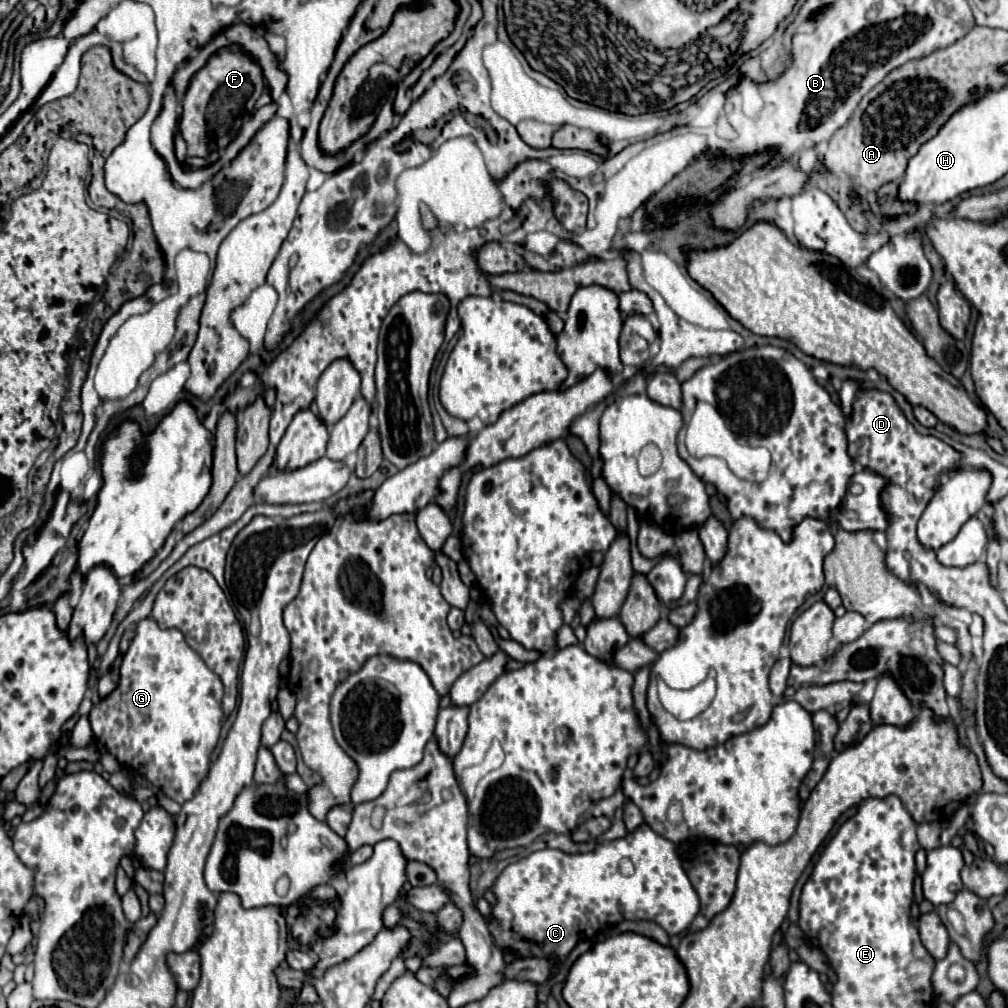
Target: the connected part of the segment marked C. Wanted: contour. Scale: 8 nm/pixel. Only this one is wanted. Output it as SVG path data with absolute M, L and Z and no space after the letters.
M643 823L637 831L633 831L633 835L627 833L623 839L597 845L591 853L567 855L555 849L535 851L529 857L505 867L495 881L493 893L497 897L497 905L493 907L495 913L493 921L489 923L489 931L493 931L497 947L511 949L517 957L555 957L557 961L565 961L569 951L579 941L591 939L597 933L595 927L615 925L624 919L647 919L659 923L669 935L681 933L697 915L699 899L681 867L681 859L675 849L677 845L657 835L649 825Z

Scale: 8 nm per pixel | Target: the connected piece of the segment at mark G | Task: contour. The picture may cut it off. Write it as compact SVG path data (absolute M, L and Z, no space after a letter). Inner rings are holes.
M147 617L137 623L135 631L137 635L123 655L117 685L107 697L101 697L93 705L89 713L89 723L101 753L113 755L125 771L133 775L143 775L165 797L183 805L185 801L193 799L199 785L205 781L211 767L211 753L219 743L225 715L221 705L223 683L205 665L197 651L187 645L179 629L161 629L153 617ZM151 655L157 659L155 665L149 661Z

